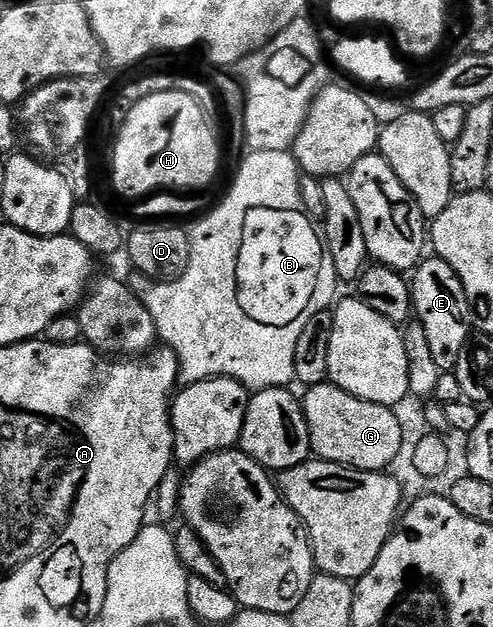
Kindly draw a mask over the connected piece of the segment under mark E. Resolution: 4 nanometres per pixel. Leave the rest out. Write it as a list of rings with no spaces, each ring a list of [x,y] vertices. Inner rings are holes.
[[[438,257],[424,258],[414,268],[414,275],[415,279],[410,280],[414,318],[425,329],[429,350],[433,353],[433,361],[437,361],[440,372],[454,372],[457,357],[461,357],[461,349],[468,347],[470,339],[467,338],[473,335],[473,312],[467,303],[461,277],[457,277],[449,264]]]

